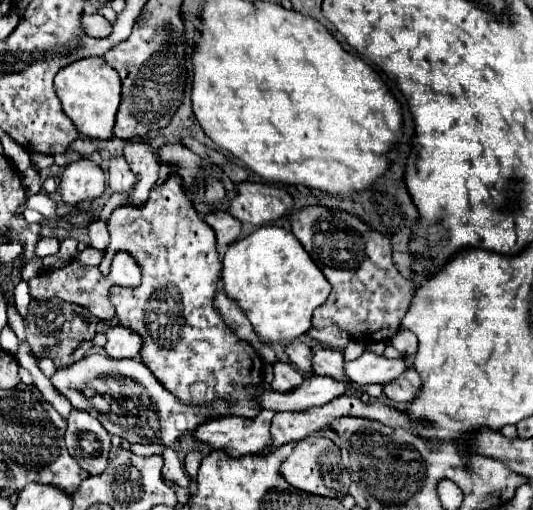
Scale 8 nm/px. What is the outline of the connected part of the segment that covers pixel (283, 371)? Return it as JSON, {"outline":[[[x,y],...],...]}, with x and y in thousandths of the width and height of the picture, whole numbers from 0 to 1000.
{"outline":[[[518,708],[518,712],[510,712],[510,724],[514,724],[514,743],[510,743],[507,759],[514,767],[544,767],[544,763],[559,759],[570,743],[570,735],[540,708]]]}

